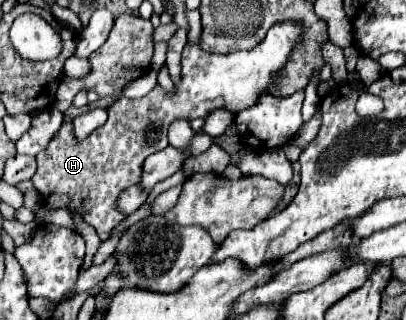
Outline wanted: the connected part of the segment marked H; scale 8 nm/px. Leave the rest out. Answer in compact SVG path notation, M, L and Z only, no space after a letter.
M275 24L259 46L235 54L207 54L197 44L187 44L181 56L181 82L173 92L167 92L157 84L139 100L117 100L113 108L109 108L109 120L85 140L75 138L73 122L63 122L49 146L37 154L37 172L31 178L43 204L49 208L71 208L91 224L105 242L111 236L111 230L127 218L127 214L117 210L119 194L141 182L147 156L167 148L169 124L179 118L205 118L217 108L241 112L255 104L257 96L265 92L273 76L285 66L301 32L303 28L299 28L299 24Z

